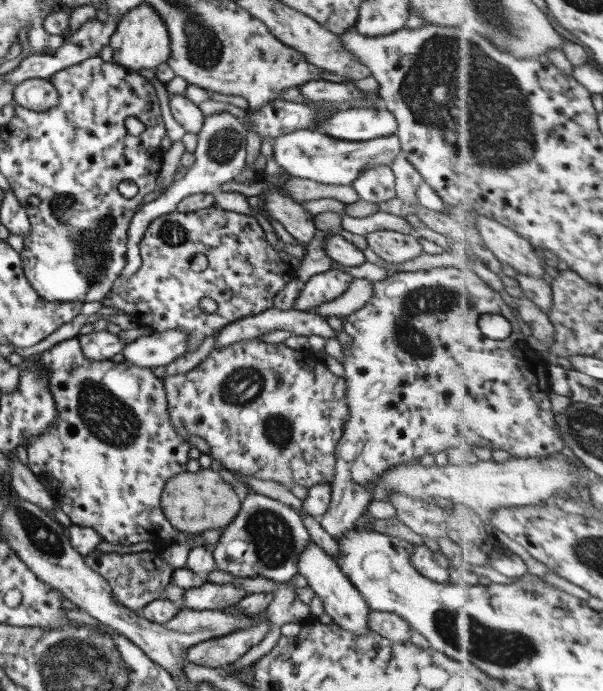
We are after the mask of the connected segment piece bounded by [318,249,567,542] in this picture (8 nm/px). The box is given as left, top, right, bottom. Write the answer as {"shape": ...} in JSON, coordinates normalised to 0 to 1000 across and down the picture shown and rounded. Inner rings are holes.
{"shape":[[[768,360],[753,365],[743,375],[725,388],[690,394],[657,394],[643,402],[617,408],[617,431],[590,452],[567,457],[570,479],[584,488],[584,498],[567,504],[570,511],[570,550],[574,554],[575,583],[580,593],[580,603],[569,634],[557,645],[557,685],[549,703],[549,725],[544,738],[527,751],[531,761],[561,784],[577,767],[589,764],[590,754],[599,748],[615,726],[615,700],[629,695],[645,677],[667,670],[685,669],[690,661],[701,661],[706,657],[728,660],[731,664],[745,661],[746,657],[765,645],[799,648],[803,651],[833,650],[841,653],[847,663],[889,663],[912,664],[929,657],[940,647],[934,628],[927,625],[924,601],[919,599],[915,588],[917,559],[914,556],[914,538],[907,524],[889,524],[877,517],[877,501],[872,498],[862,460],[852,454],[852,449],[839,440],[839,434],[829,425],[829,417],[818,405],[811,386],[806,381],[779,362]],[[801,454],[834,454],[852,469],[852,480],[839,492],[816,492],[804,486],[796,472],[796,462]]]}

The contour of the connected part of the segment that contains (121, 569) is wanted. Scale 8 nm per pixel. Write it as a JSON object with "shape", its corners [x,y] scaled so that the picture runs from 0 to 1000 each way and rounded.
{"shape":[[[161,796],[141,806],[141,816],[179,841],[187,861],[199,874],[224,886],[232,886],[247,871],[270,865],[269,857],[285,842],[285,829],[290,823],[262,808],[259,800],[242,797],[226,802],[172,802]]]}

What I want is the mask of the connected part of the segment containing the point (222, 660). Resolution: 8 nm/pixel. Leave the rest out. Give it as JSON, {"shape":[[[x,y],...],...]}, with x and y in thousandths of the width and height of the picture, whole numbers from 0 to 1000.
{"shape":[[[434,896],[411,909],[312,938],[308,952],[313,958],[345,967],[381,962],[426,933],[444,918],[444,912],[448,897]]]}

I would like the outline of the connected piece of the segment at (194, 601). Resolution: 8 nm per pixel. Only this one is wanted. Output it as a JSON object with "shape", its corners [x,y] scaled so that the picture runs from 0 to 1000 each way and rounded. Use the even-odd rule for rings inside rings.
{"shape":[[[340,842],[332,849],[305,855],[299,881],[355,883],[391,874],[411,860],[405,851],[395,851],[385,842],[368,845]]]}

